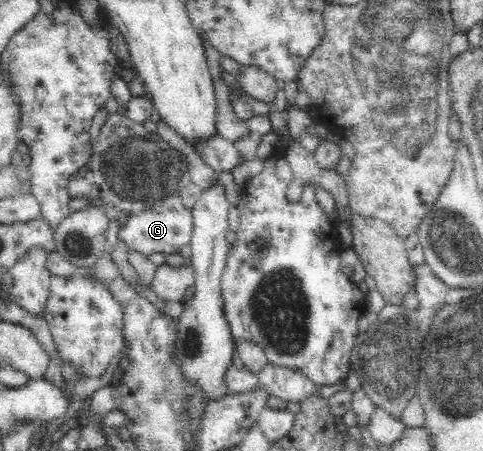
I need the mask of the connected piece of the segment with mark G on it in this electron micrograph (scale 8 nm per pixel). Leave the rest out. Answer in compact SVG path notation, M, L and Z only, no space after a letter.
M180 188L172 190L171 195L157 202L155 206L138 213L130 213L129 222L121 227L118 236L125 239L128 248L145 255L164 252L165 255L186 252L193 236L194 224L192 212L182 204Z

